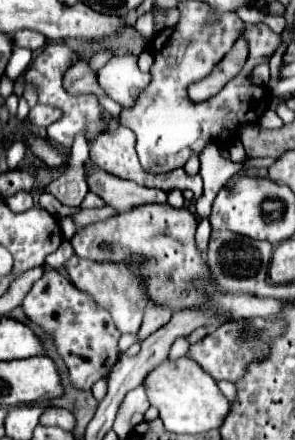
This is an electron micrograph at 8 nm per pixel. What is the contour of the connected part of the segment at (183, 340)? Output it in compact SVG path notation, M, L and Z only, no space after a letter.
M179 337L179 339L175 339L175 343L171 345L171 351L169 351L169 359L179 359L179 357L187 355L189 347L191 347L191 345L189 345L187 337Z

